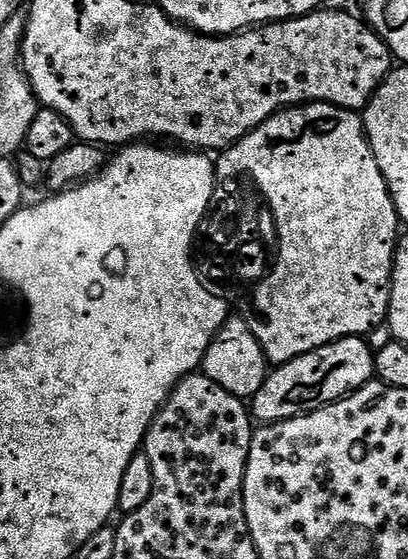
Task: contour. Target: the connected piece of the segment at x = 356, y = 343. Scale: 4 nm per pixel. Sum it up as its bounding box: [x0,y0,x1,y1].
[252,337,375,423]

